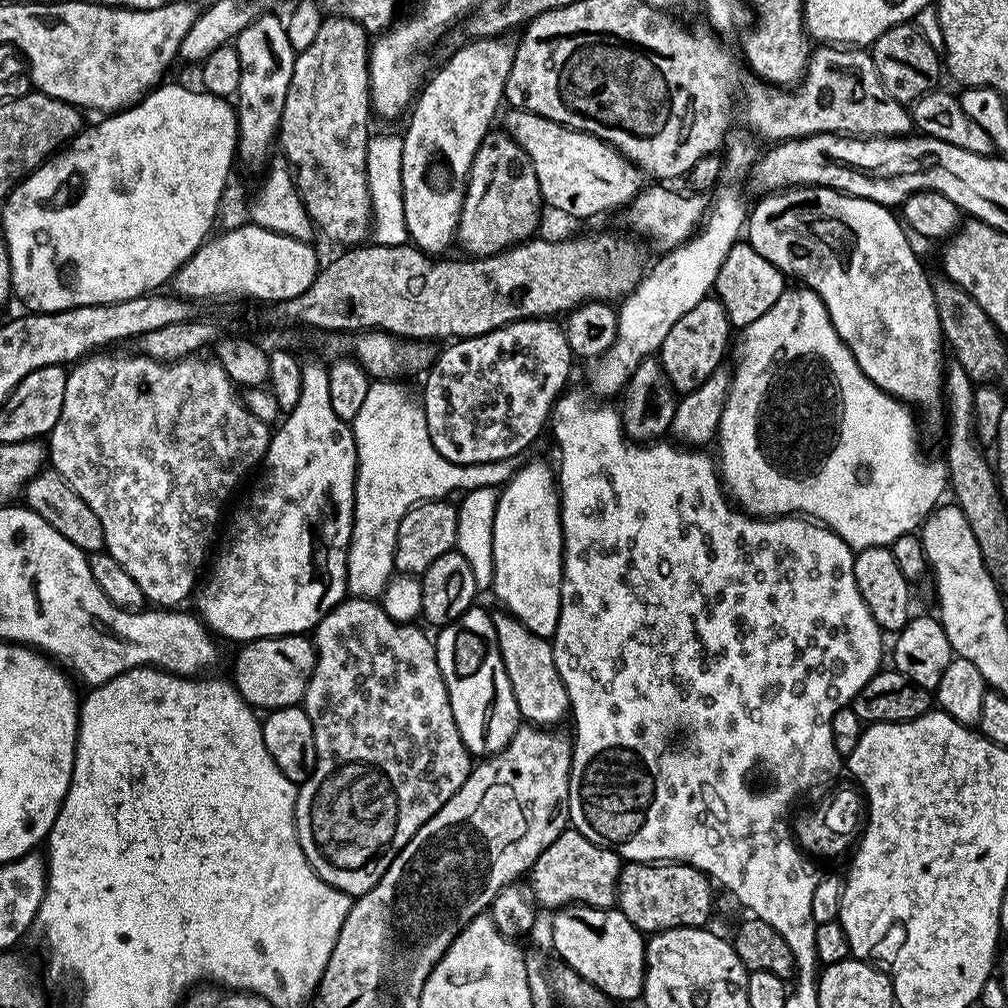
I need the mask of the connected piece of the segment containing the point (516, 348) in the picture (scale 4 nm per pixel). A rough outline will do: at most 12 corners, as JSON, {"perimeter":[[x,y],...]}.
{"perimeter":[[552,318],[449,343],[426,426],[461,465],[527,453],[574,357]]}

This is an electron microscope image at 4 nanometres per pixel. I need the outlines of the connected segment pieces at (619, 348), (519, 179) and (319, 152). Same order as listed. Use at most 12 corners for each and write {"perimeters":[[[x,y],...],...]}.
{"perimeters":[[[722,188],[701,230],[617,309],[592,376],[617,397],[678,319],[713,291],[748,206]],[[489,131],[458,244],[476,258],[527,241],[540,183],[522,146]],[[329,15],[278,140],[312,222],[369,237],[370,34]]]}

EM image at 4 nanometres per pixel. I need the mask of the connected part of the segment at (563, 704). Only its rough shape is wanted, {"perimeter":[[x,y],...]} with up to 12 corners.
{"perimeter":[[500,610],[498,650],[521,717],[556,726],[568,691],[552,645]]}

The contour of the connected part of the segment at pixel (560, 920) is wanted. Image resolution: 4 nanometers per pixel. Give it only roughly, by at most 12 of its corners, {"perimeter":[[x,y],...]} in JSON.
{"perimeter":[[615,907],[553,916],[563,963],[613,1001],[643,997],[646,936]]}

